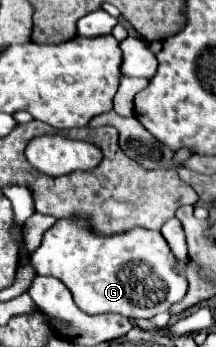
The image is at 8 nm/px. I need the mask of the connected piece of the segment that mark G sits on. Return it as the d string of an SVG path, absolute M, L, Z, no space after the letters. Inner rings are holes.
M85 217L59 219L43 235L41 247L31 255L31 265L35 267L37 275L61 279L73 293L77 307L89 315L119 313L129 319L151 319L157 313L167 311L173 303L179 303L187 293L187 279L179 271L179 259L165 243L165 237L159 231L149 231L143 227L133 227L115 235L101 235L93 231L91 221Z

